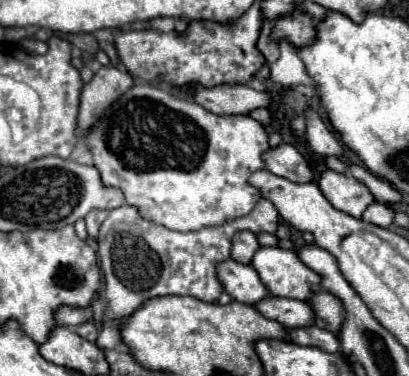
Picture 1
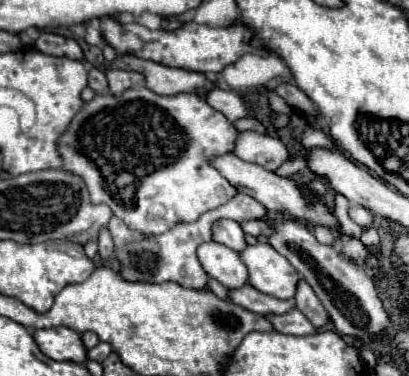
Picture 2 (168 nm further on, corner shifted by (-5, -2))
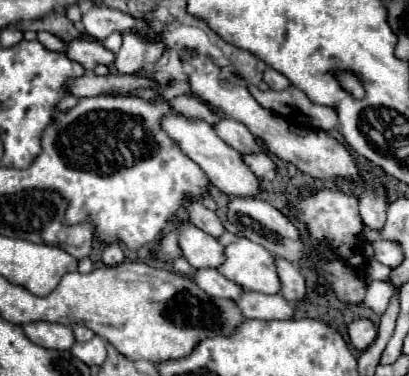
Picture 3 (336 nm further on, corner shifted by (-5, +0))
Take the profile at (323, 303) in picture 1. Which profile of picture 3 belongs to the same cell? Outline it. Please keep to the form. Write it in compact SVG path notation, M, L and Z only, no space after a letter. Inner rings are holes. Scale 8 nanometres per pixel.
M276 258L276 264L278 264L278 276L280 276L280 282L282 282L284 298L288 302L292 302L292 304L300 304L304 300L304 296L306 296L306 280L304 280L304 276L288 260Z

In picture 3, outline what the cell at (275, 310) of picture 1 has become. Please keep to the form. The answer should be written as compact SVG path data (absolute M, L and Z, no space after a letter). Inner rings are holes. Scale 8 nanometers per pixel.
M196 270L194 282L208 294L208 296L216 296L216 298L230 298L230 300L238 300L244 294L244 288L238 286L236 282L228 280L226 276L222 276L218 270Z

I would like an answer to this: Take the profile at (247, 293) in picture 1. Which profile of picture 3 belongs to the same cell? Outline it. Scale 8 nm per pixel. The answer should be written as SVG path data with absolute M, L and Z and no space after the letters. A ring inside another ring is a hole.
M182 222L180 230L180 248L194 268L218 268L224 262L224 246L214 236L188 222Z

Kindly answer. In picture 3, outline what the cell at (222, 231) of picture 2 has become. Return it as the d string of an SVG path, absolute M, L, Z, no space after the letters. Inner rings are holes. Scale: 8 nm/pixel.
M192 200L192 202L186 206L186 212L188 212L190 222L192 222L196 228L200 228L202 232L206 232L206 234L210 234L210 236L214 236L214 238L218 238L218 236L222 236L222 234L226 232L226 228L224 228L222 220L218 218L218 214L212 212L212 210L208 210L208 208L204 208L202 202Z

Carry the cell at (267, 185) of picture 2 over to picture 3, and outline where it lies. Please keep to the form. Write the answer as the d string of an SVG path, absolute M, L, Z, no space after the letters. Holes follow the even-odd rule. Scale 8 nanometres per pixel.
M170 114L162 120L162 128L168 132L168 136L182 148L182 152L186 152L186 156L190 156L210 178L210 182L222 190L228 196L236 196L236 198L252 198L258 196L262 192L262 184L256 178L256 174L246 166L246 162L242 160L242 156L230 148L222 138L218 138L218 134L214 132L214 128L210 124L206 124L204 120L198 118L188 118L182 114Z

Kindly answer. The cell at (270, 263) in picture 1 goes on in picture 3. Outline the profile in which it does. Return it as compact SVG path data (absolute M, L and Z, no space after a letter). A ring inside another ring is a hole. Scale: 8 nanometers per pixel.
M240 236L238 242L226 246L226 262L218 268L228 280L246 290L262 294L280 294L282 284L276 272L276 258L260 244Z

